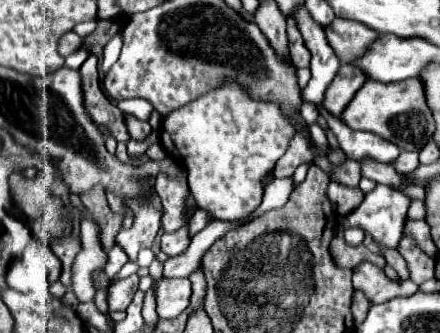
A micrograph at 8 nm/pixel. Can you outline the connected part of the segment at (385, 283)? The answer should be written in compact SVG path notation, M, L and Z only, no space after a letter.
M361 262L353 268L353 288L363 291L372 305L398 296L413 295L419 289L411 280L389 280L385 272L371 262Z

